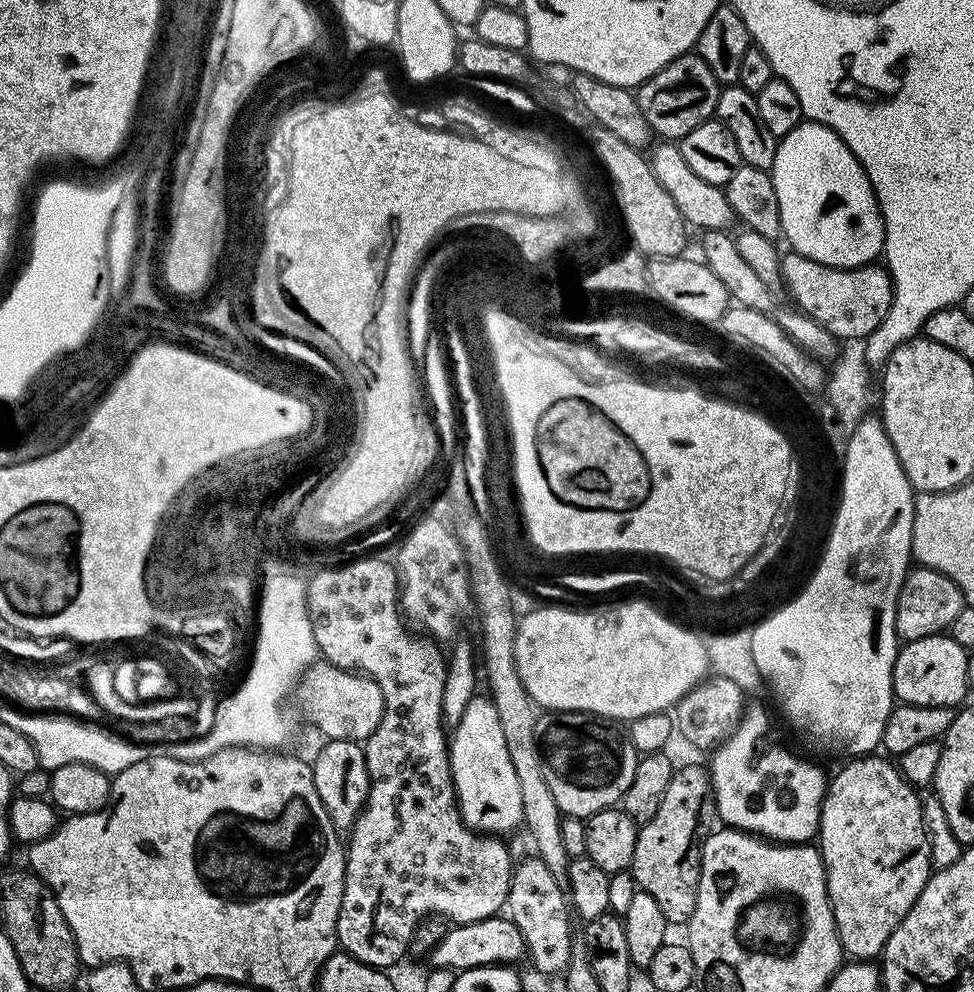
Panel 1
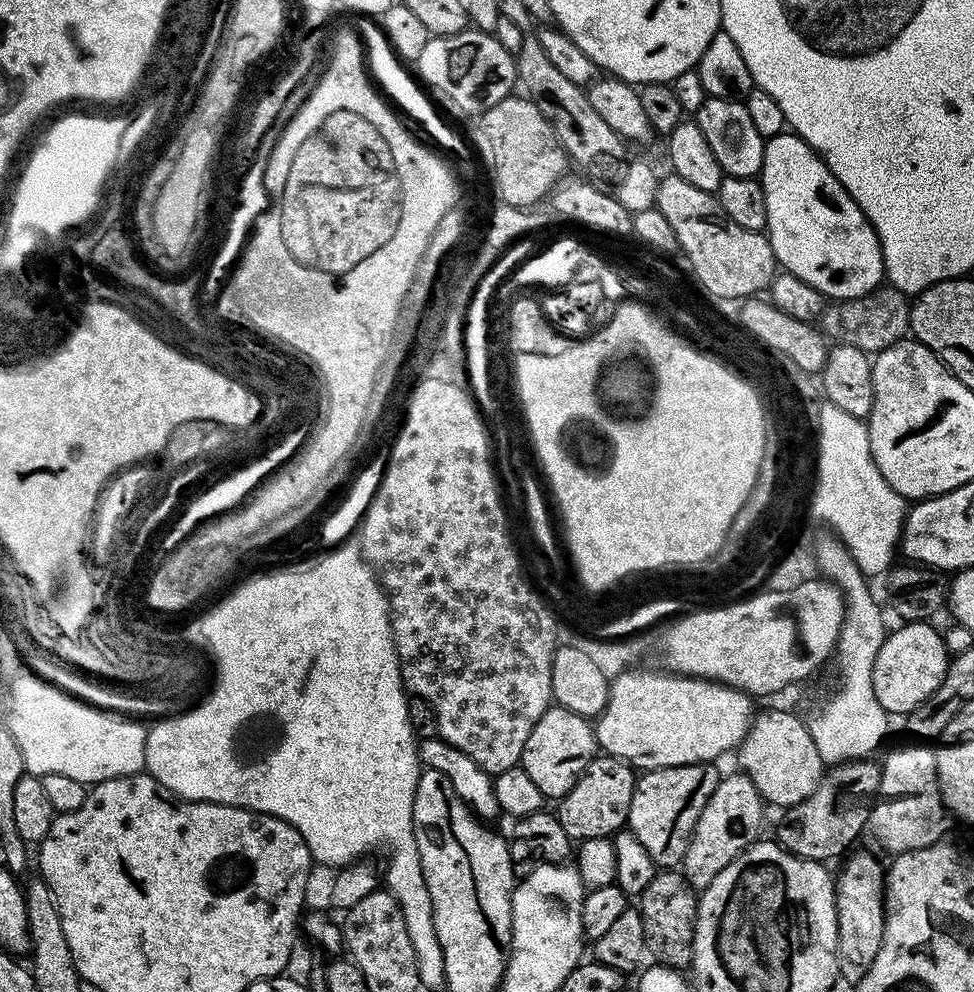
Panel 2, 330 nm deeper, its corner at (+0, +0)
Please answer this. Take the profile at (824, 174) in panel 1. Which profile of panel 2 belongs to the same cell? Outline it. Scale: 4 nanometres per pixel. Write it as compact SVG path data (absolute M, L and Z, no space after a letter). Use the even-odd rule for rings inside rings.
M785 130L779 136L767 137L764 146L762 183L766 194L768 227L766 235L772 243L777 265L790 275L806 281L825 298L833 301L853 300L881 287L884 275L884 255L880 240L863 210L850 198L838 178L802 137Z

